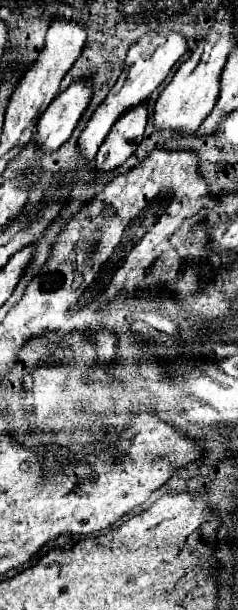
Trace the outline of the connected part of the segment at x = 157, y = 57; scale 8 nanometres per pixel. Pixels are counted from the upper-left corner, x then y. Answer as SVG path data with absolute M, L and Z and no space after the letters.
M177 32L157 34L157 38L153 38L151 34L145 34L137 44L131 46L131 50L127 54L127 60L125 60L125 68L123 68L117 84L109 90L107 98L97 106L97 110L93 112L89 124L85 126L85 130L81 132L81 136L77 140L77 150L81 152L81 158L85 162L93 162L95 160L95 154L97 154L99 146L103 144L105 136L109 134L109 130L113 128L113 124L127 110L131 110L131 106L139 106L139 102L145 102L149 98L149 94L165 80L165 76L169 74L171 66L185 54L185 50L187 50L187 42Z

